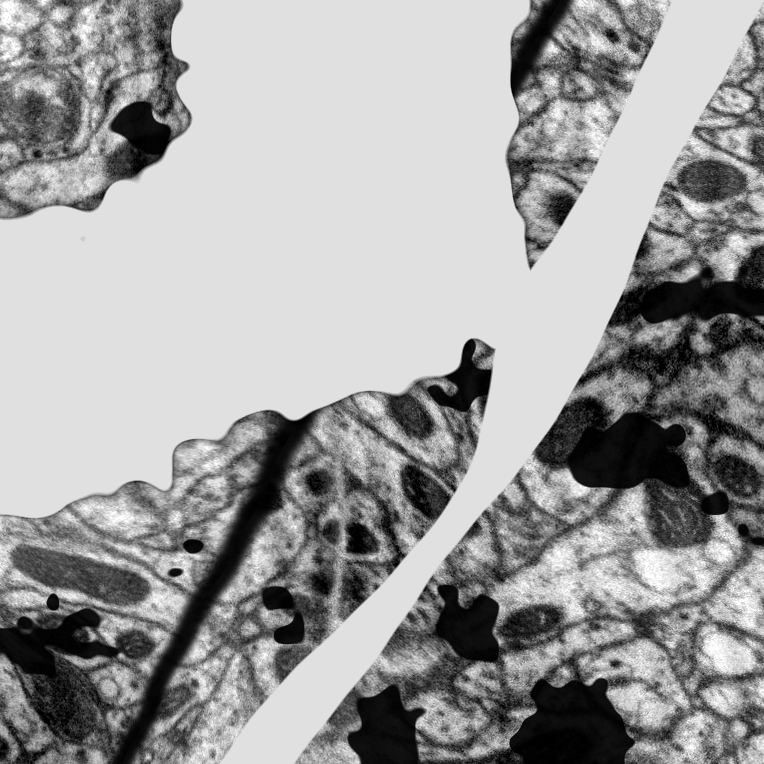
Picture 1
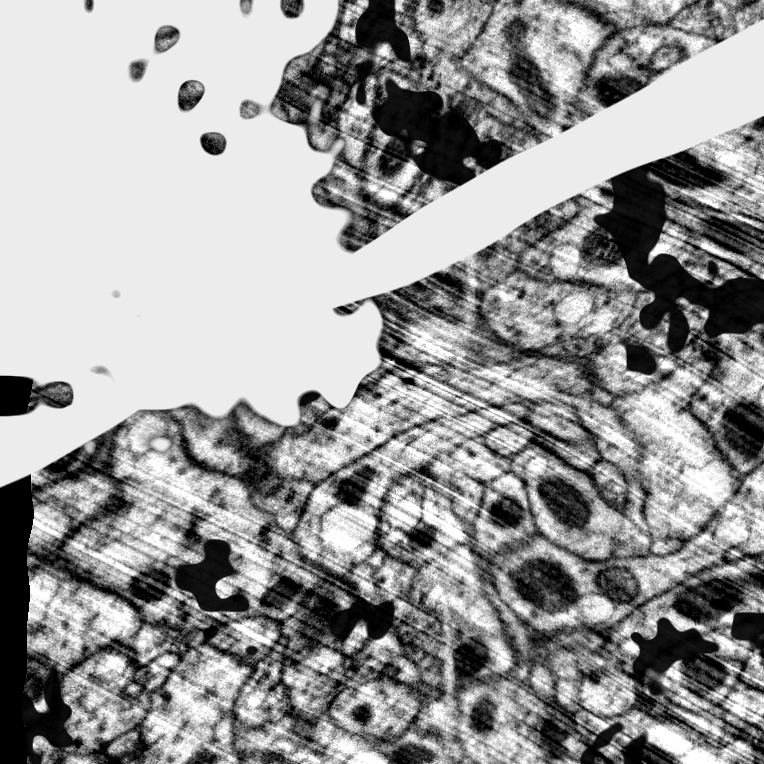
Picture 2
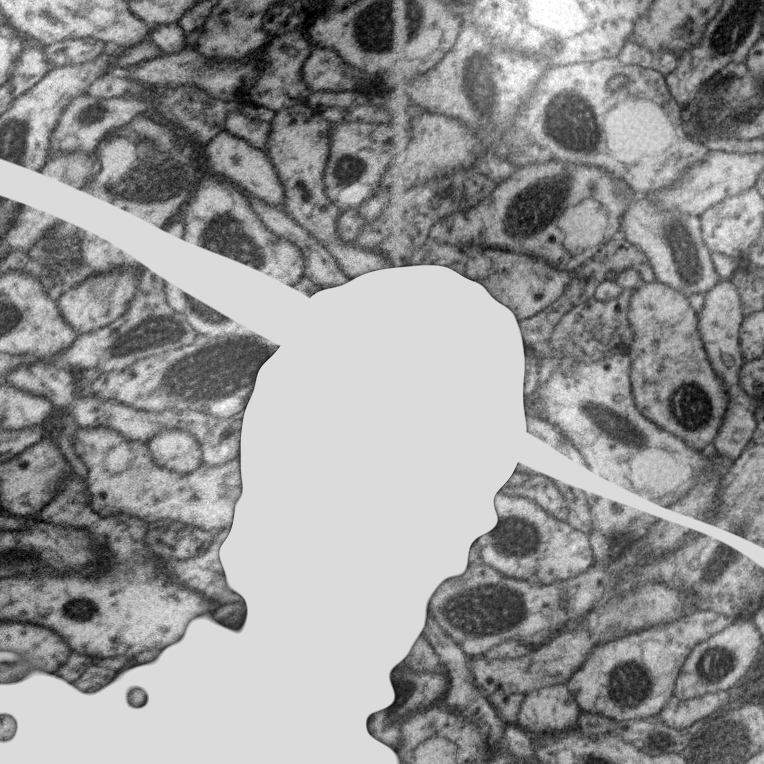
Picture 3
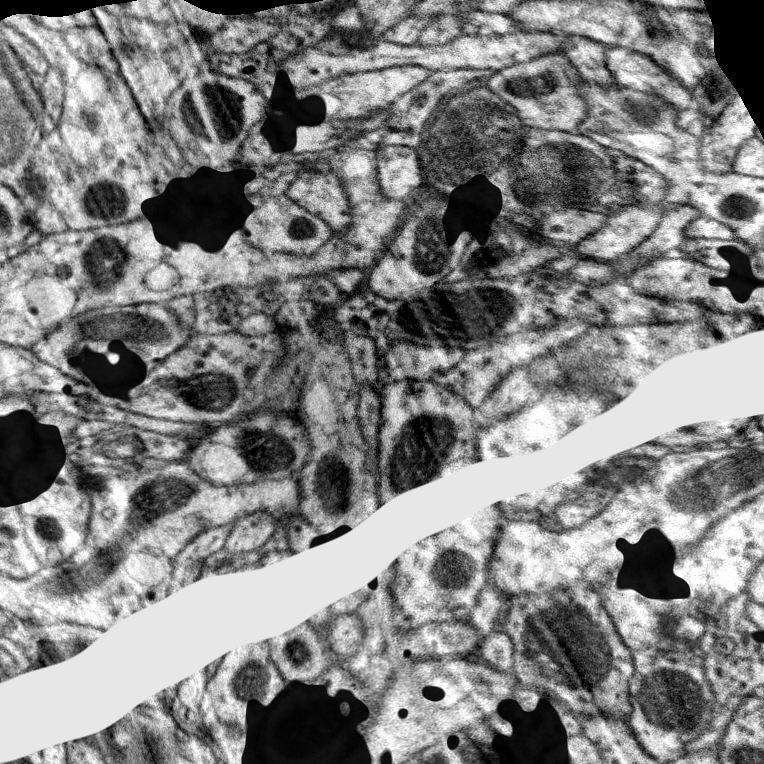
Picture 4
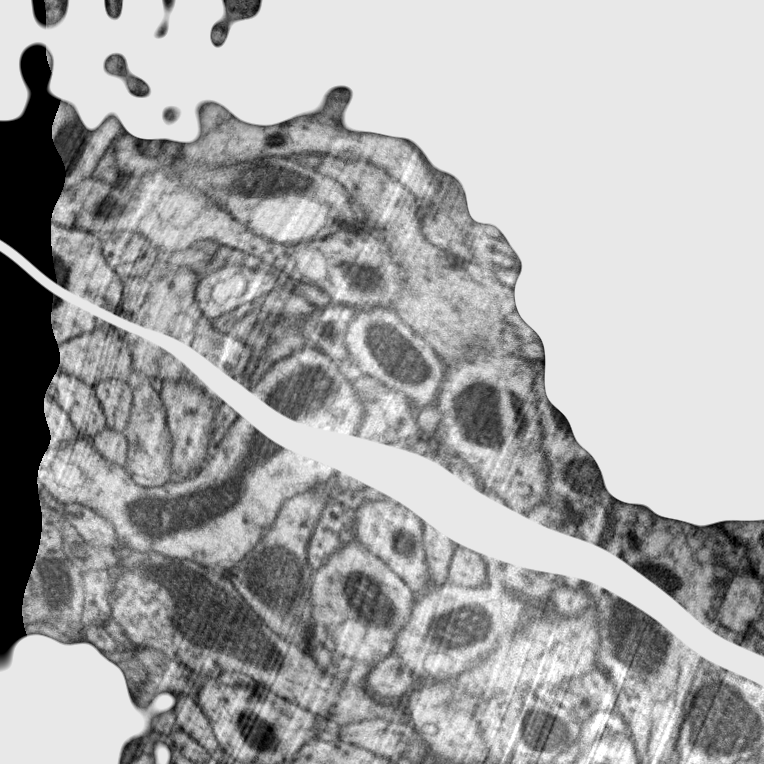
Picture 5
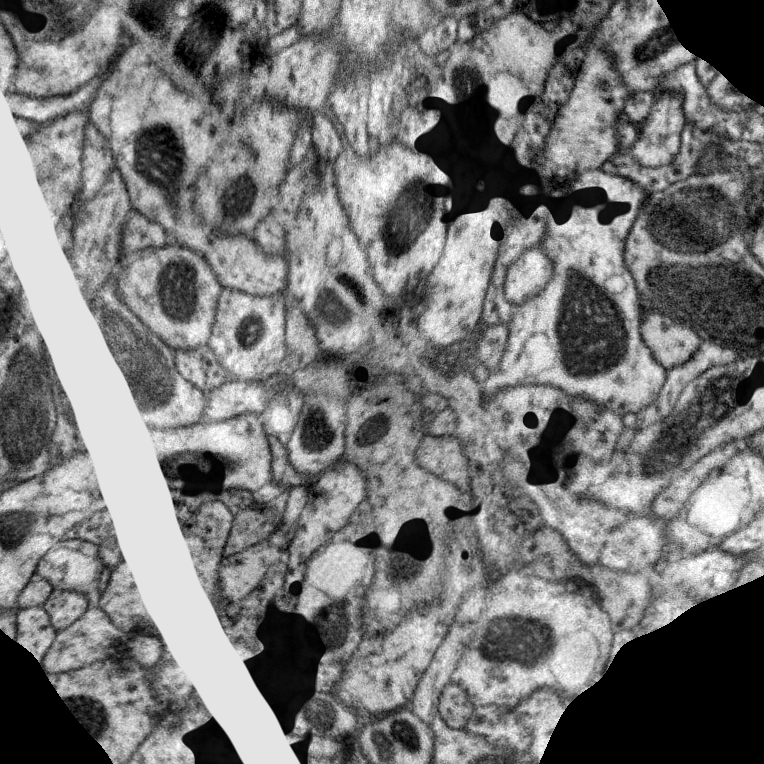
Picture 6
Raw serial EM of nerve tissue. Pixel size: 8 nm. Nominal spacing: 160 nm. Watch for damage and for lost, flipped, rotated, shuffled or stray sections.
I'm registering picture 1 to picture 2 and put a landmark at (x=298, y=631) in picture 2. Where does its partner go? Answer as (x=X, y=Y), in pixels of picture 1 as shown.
(x=543, y=650)

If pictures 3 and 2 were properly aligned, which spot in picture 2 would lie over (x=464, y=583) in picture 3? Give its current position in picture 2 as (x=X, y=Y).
(x=519, y=548)

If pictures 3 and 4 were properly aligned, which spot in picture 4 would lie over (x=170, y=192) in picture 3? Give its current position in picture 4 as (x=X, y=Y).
(x=462, y=175)

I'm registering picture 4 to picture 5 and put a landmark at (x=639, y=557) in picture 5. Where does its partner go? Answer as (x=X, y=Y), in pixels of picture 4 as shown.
(x=540, y=615)

